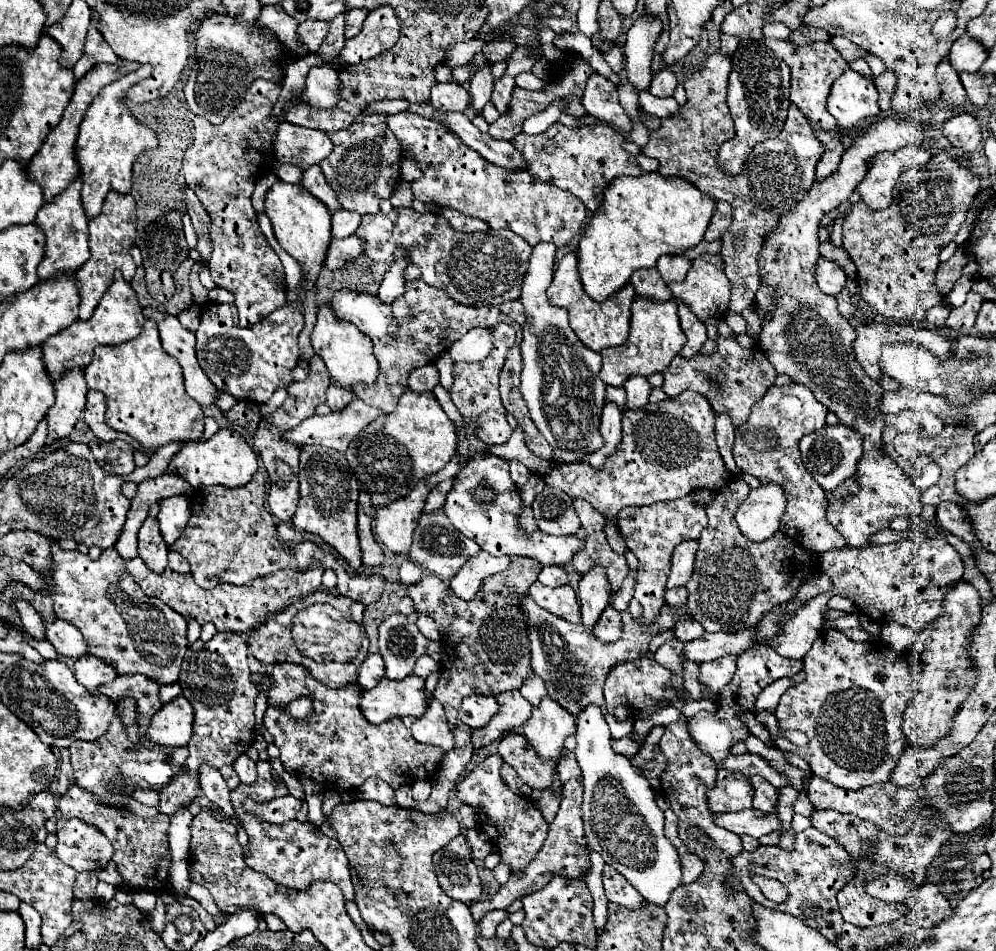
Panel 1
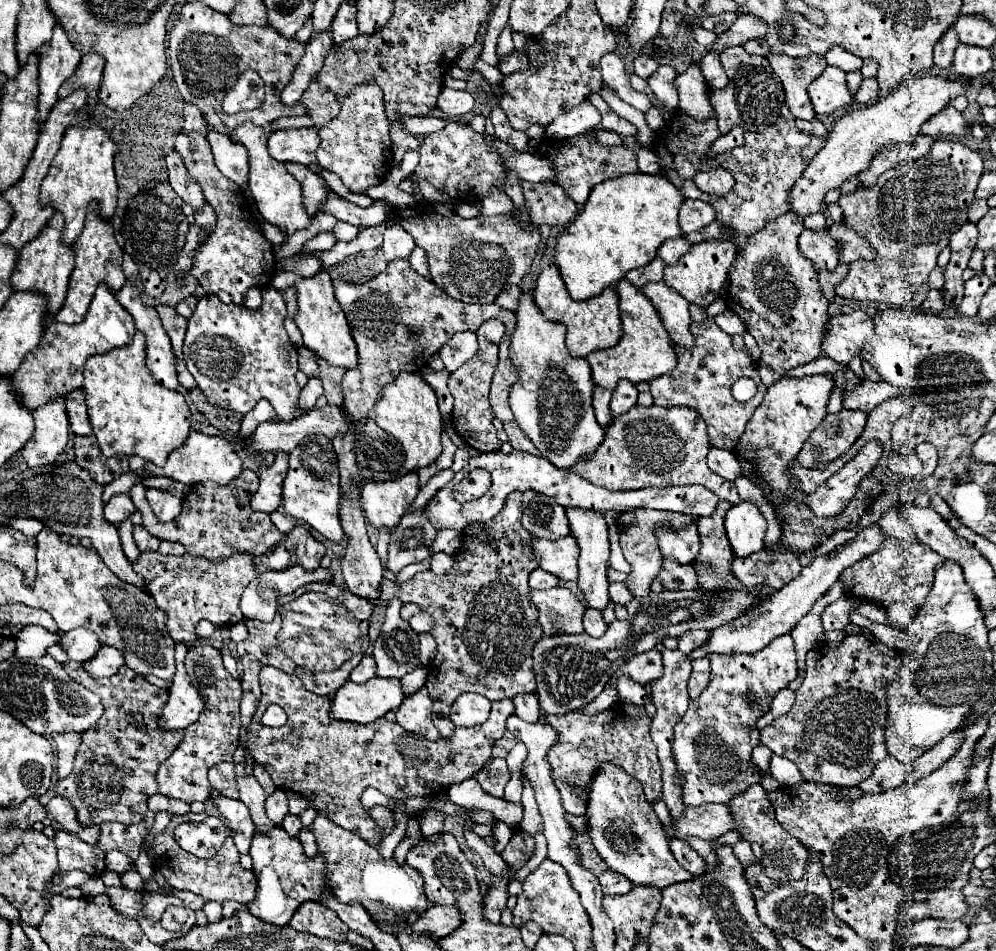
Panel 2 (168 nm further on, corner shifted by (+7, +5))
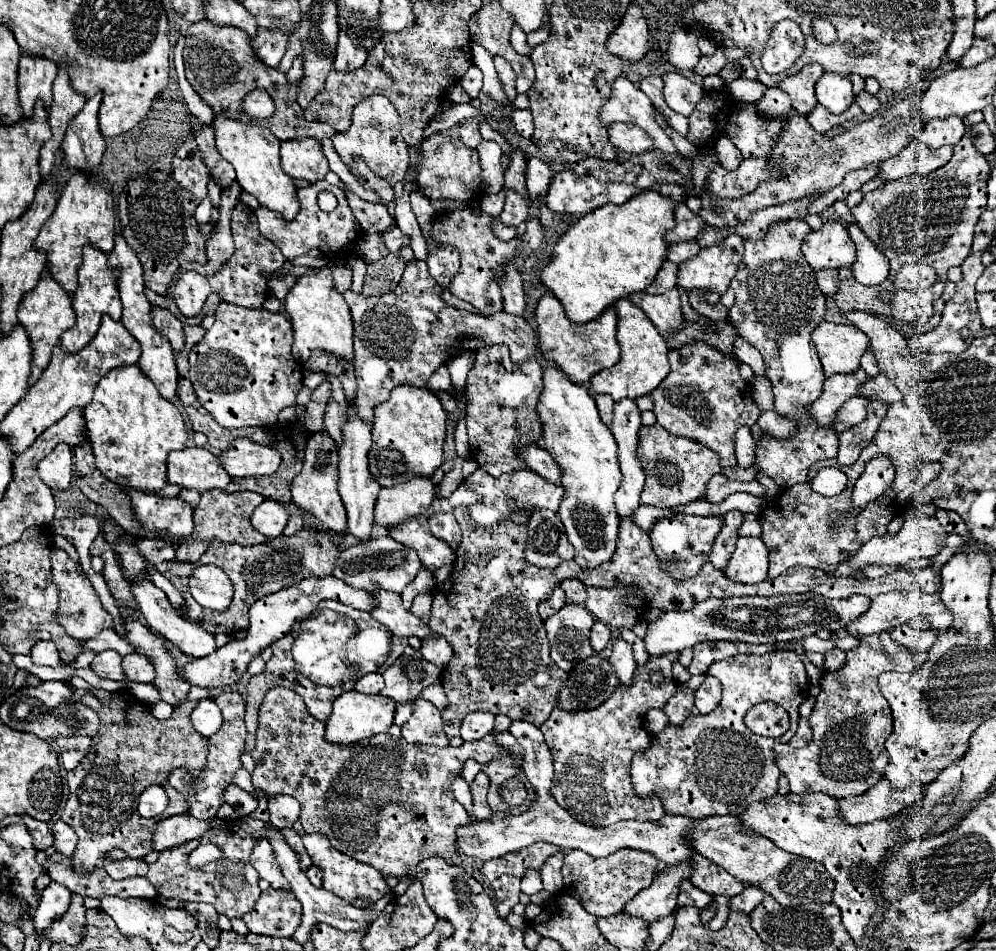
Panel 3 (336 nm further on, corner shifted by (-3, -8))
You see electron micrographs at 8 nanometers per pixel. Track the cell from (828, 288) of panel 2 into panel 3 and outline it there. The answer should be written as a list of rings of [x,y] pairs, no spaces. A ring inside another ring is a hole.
[[[820,269],[816,271],[816,281],[818,281],[818,287],[822,289],[824,295],[832,295],[836,291],[836,285],[840,279],[846,279],[846,277],[852,277],[852,269],[840,269],[838,273],[830,271],[830,269]]]

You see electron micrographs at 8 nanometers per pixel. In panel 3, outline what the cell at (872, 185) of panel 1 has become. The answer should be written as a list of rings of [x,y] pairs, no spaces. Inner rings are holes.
[[[912,139],[896,157],[890,157],[880,163],[878,177],[884,181],[896,181],[906,175],[928,175],[934,169],[946,165],[952,153],[954,153],[952,147],[930,149],[922,145],[922,141]]]

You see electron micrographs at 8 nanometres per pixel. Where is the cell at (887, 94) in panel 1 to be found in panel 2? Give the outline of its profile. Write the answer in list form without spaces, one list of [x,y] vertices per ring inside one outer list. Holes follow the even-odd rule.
[[[866,78],[866,80],[862,82],[862,86],[860,86],[860,90],[854,94],[854,98],[856,98],[856,102],[872,104],[872,102],[878,100],[878,92],[880,92],[878,80],[876,80],[876,78]]]

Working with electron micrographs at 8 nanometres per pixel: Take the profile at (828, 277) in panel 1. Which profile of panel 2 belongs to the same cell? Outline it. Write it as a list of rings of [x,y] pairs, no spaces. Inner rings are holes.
[[[802,230],[798,238],[800,252],[814,264],[814,270],[834,270],[838,266],[838,248],[826,230]]]

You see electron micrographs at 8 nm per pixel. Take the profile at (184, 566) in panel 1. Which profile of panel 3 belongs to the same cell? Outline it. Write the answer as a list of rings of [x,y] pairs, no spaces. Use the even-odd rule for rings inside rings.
[[[184,541],[176,549],[176,559],[178,561],[198,561],[202,553],[208,549],[206,541]]]

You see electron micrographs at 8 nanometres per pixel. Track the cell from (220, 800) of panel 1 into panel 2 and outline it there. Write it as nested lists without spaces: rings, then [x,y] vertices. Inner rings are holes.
[[[212,794],[210,796],[210,802],[216,806],[216,810],[222,814],[224,818],[224,824],[232,830],[232,838],[236,842],[236,848],[238,852],[248,852],[250,850],[250,842],[252,842],[252,836],[254,836],[254,822],[250,818],[250,812],[248,808],[240,802],[240,800],[234,800],[234,798],[226,798],[222,794]]]

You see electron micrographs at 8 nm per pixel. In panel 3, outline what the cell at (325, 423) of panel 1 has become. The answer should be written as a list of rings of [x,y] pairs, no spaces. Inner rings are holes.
[[[238,439],[234,445],[218,455],[220,465],[230,477],[260,477],[270,475],[280,465],[280,455],[272,447],[258,445],[250,439]]]

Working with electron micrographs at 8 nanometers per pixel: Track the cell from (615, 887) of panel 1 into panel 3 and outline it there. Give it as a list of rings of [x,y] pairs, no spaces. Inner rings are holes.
[[[618,849],[610,857],[590,857],[582,851],[570,851],[564,857],[562,877],[564,891],[582,903],[582,907],[594,917],[610,917],[624,909],[624,905],[638,893],[640,889],[650,887],[654,875],[662,869],[658,859],[652,853],[636,851],[636,849]]]

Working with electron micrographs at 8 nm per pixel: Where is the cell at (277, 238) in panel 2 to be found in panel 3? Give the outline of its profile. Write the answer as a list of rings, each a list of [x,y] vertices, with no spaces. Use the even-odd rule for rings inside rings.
[[[324,179],[322,181],[316,181],[312,185],[308,185],[306,189],[298,189],[298,201],[300,201],[300,211],[298,215],[294,217],[294,221],[284,221],[278,213],[266,209],[266,207],[258,207],[254,213],[258,217],[258,225],[260,225],[260,233],[270,239],[274,245],[280,247],[282,255],[290,261],[298,255],[304,255],[308,253],[310,249],[318,249],[324,253],[324,257],[328,261],[336,261],[336,259],[346,259],[350,253],[352,253],[352,241],[356,239],[354,237],[354,231],[358,229],[356,227],[356,217],[354,213],[350,211],[348,207],[348,201],[346,201],[346,195],[340,187],[334,187],[330,183],[326,183]],[[320,191],[330,191],[336,195],[338,199],[338,207],[332,211],[332,213],[324,213],[320,211],[318,203],[316,203],[316,197]]]

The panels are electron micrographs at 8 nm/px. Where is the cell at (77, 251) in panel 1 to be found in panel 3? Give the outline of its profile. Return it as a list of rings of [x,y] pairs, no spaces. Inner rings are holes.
[[[42,273],[38,285],[24,295],[22,305],[18,307],[18,323],[24,327],[24,331],[30,337],[30,345],[32,345],[32,373],[30,373],[30,385],[34,385],[42,371],[46,369],[46,365],[50,363],[50,353],[52,347],[58,343],[60,335],[66,329],[72,329],[76,321],[74,309],[72,309],[72,297],[66,295],[66,291],[62,291],[62,287],[48,277],[48,273]]]

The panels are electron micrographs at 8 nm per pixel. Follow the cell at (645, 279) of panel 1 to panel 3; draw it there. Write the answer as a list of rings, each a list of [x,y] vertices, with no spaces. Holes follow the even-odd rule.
[[[666,259],[660,265],[660,271],[658,271],[656,279],[648,285],[646,293],[658,295],[658,293],[666,293],[666,291],[674,289],[674,285],[676,285],[676,273],[678,273],[678,265],[670,265],[670,261]]]

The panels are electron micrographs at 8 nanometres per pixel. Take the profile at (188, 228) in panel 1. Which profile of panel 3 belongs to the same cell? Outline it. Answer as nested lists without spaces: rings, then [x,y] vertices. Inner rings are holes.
[[[206,197],[206,201],[202,201],[202,205],[196,207],[196,221],[198,223],[208,223],[210,213],[212,213],[212,201],[210,201],[210,197]]]

